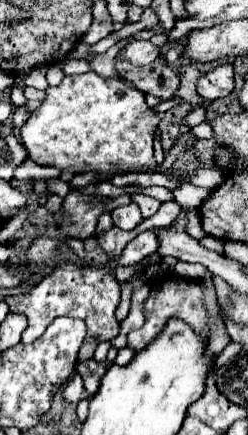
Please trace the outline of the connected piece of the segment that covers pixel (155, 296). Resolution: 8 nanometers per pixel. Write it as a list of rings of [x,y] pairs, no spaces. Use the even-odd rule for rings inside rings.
[[[163,277],[160,280],[153,281],[150,285],[150,294],[148,300],[144,302],[144,326],[138,330],[128,332],[128,348],[132,348],[134,352],[142,352],[150,342],[154,342],[154,338],[164,330],[164,326],[172,320],[172,318],[180,318],[184,320],[194,332],[198,332],[198,336],[202,336],[202,340],[210,340],[210,316],[204,304],[204,292],[206,292],[206,284],[204,280],[190,280],[190,278]]]

